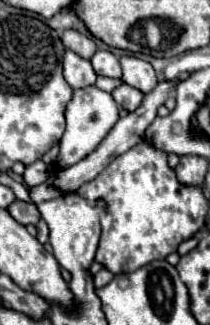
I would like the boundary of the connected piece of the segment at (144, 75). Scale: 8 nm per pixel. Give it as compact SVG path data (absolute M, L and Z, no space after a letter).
M125 55L121 57L121 67L123 67L123 81L127 85L139 89L141 93L149 93L151 89L155 89L157 75L151 63L133 55Z

